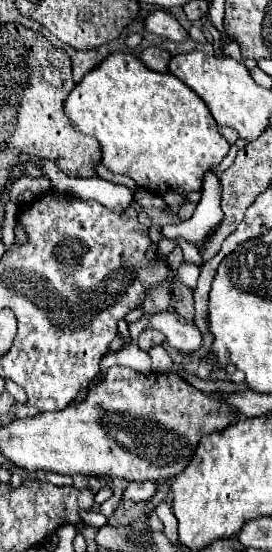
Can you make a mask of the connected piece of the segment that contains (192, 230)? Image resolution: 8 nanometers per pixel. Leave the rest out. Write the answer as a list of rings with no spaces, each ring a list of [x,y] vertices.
[[[212,172],[204,174],[202,182],[202,200],[196,206],[196,212],[190,220],[184,220],[178,226],[163,226],[160,228],[166,238],[186,238],[188,242],[200,246],[206,236],[222,222],[220,210],[220,182],[218,176]]]

